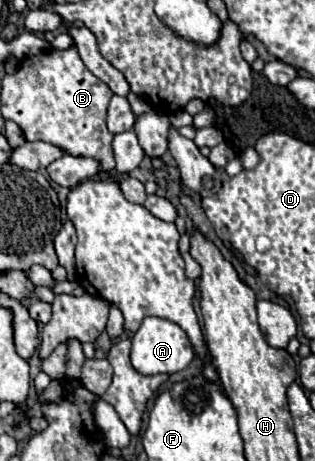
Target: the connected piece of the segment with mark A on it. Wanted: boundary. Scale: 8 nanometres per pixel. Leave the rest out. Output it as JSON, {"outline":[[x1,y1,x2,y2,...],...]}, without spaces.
{"outline":[[147,317,139,331,133,335,131,339,133,347,131,347,131,365,137,373,141,375,157,375,157,373,177,373,177,371,183,371,195,357,195,351,193,351,193,345,189,343,185,331,167,321,167,319,159,319,159,317]]}

